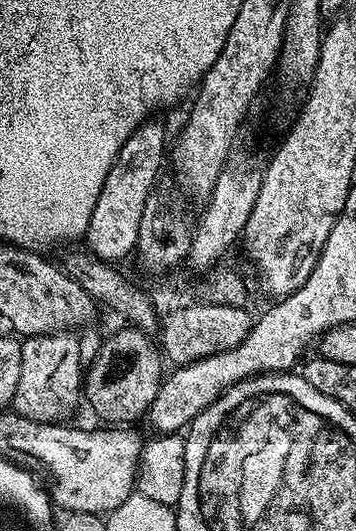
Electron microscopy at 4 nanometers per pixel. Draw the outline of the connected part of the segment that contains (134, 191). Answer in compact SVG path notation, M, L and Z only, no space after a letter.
M147 119L142 122L132 135L120 147L108 175L104 179L104 187L96 199L96 207L92 207L92 219L86 228L85 248L102 261L118 263L121 257L135 252L140 235L140 219L144 215L144 203L155 192L154 184L158 181L158 172L162 169L162 156L167 156L166 129L158 119Z

